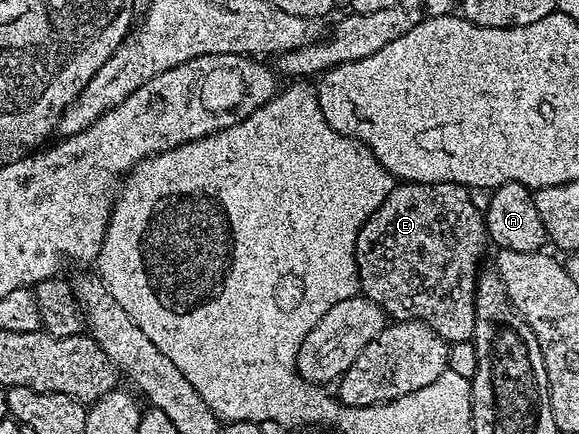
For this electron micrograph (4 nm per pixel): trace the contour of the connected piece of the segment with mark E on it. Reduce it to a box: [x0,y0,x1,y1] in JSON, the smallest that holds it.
[356,182,490,344]

